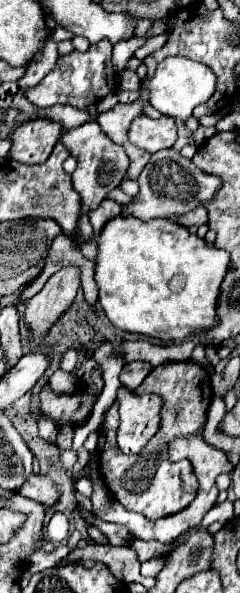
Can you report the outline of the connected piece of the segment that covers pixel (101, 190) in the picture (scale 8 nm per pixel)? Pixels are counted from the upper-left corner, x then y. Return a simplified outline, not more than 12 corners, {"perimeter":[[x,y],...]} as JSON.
{"perimeter":[[97,122],[63,132],[77,158],[79,234],[93,238],[87,212],[119,186],[129,158]]}

